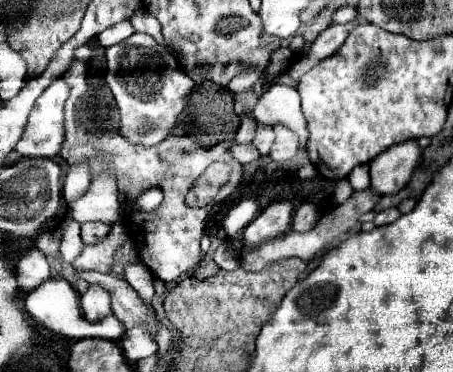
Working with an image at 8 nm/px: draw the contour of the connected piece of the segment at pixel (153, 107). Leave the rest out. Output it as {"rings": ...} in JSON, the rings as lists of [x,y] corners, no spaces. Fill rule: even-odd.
{"rings":[[[134,33],[126,41],[106,49],[106,61],[106,83],[112,85],[112,93],[120,109],[120,135],[132,145],[142,147],[164,141],[176,125],[178,115],[184,111],[186,99],[194,89],[194,81],[184,75],[176,57],[170,53],[160,53],[160,45],[146,33]],[[142,119],[148,119],[152,127],[144,137],[138,137],[138,123]]]}

